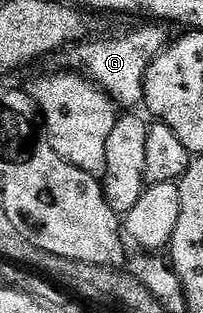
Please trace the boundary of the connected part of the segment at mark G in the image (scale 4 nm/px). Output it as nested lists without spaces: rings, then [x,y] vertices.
[[[142,23],[139,29],[130,29],[119,37],[102,37],[99,41],[87,39],[71,48],[70,61],[98,88],[103,89],[115,106],[139,104],[142,101],[142,81],[148,67],[168,44],[168,36],[161,24]]]

